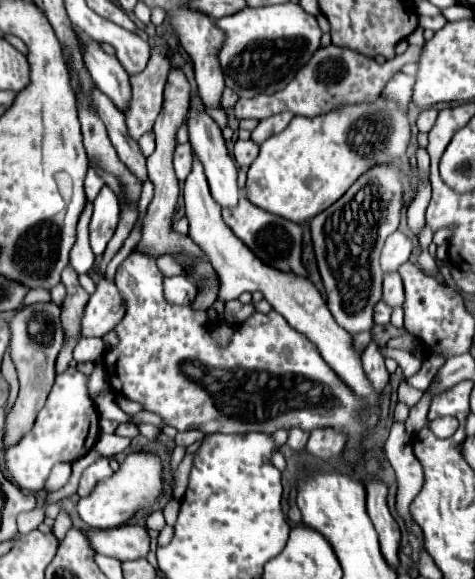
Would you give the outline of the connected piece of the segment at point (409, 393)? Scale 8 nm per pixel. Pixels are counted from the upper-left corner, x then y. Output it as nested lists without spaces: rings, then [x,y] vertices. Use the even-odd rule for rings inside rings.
[[[405,381],[399,385],[399,401],[401,401],[401,403],[405,403],[409,409],[411,409],[411,407],[415,407],[415,405],[419,403],[419,399],[421,399],[421,397],[423,397],[423,391],[409,387]]]

